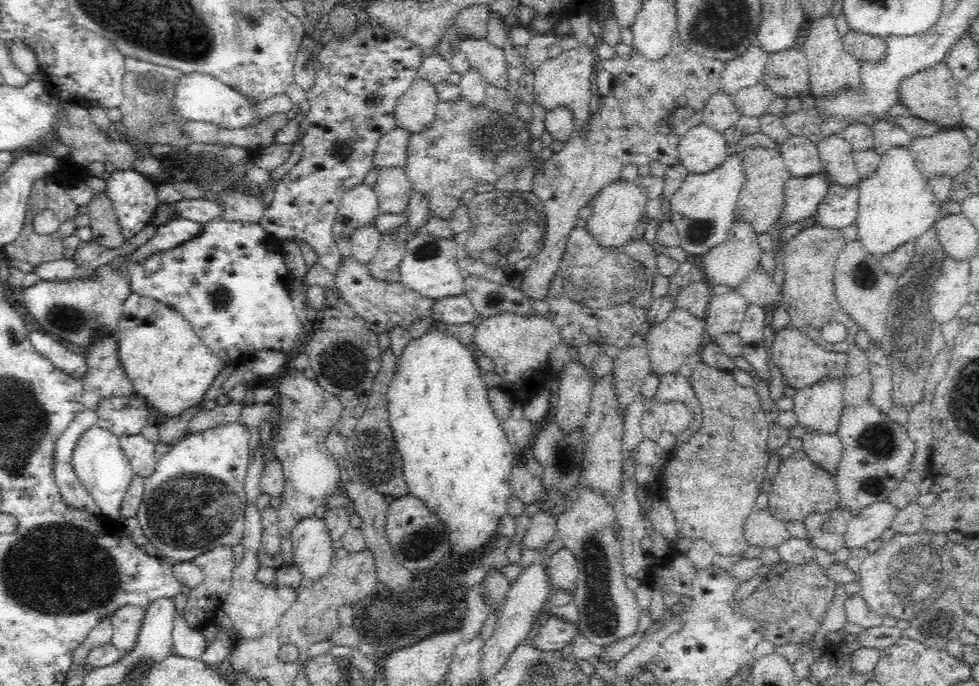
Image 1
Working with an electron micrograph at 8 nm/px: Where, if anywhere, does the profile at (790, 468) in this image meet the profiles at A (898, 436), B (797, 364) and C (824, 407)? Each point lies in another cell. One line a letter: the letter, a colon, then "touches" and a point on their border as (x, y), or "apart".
A: touches (837, 488)
B: apart
C: apart

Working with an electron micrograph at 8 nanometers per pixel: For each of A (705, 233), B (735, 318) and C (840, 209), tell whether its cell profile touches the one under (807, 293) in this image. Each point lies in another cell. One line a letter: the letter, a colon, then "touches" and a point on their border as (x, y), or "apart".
A: apart
B: apart
C: touches (828, 227)

